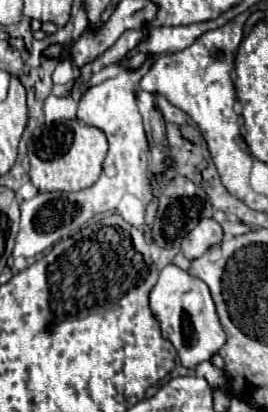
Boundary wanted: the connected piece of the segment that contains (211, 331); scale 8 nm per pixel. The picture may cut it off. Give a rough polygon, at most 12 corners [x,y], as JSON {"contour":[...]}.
{"contour":[[166,265],[150,309],[182,365],[226,343],[208,285]]}

